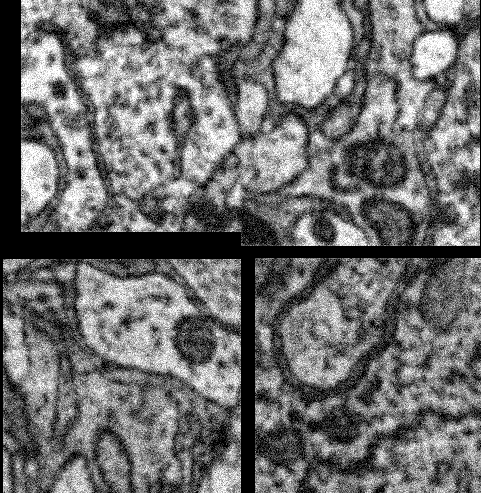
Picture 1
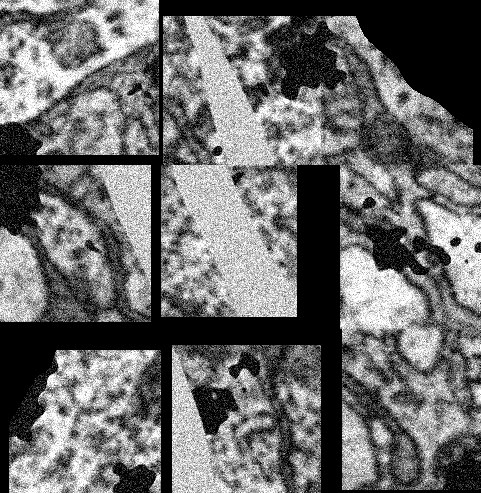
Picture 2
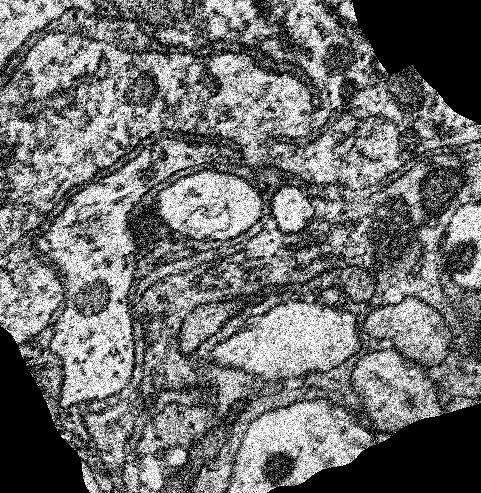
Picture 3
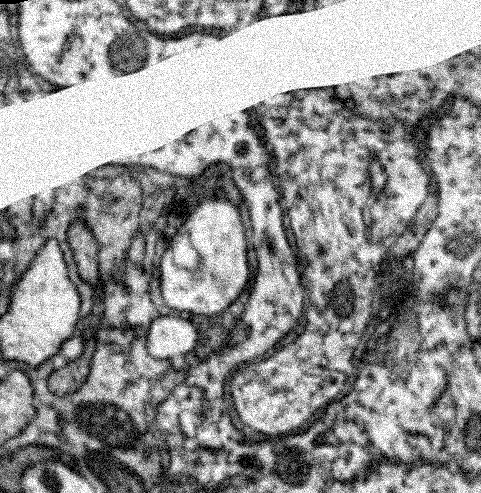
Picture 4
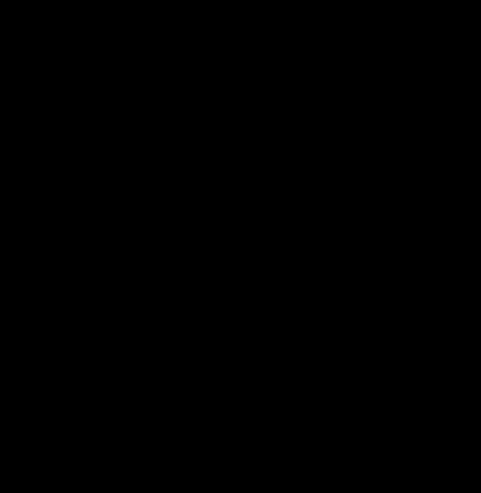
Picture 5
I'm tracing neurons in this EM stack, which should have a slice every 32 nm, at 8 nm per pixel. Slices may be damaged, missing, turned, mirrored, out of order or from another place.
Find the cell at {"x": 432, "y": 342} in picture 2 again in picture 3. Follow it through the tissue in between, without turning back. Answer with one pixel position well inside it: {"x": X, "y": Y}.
{"x": 293, "y": 211}

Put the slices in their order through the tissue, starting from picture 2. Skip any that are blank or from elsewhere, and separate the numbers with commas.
2, 4, 1, 3

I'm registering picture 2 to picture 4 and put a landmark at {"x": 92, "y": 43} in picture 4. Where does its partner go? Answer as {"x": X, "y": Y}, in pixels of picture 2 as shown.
{"x": 33, "y": 63}

